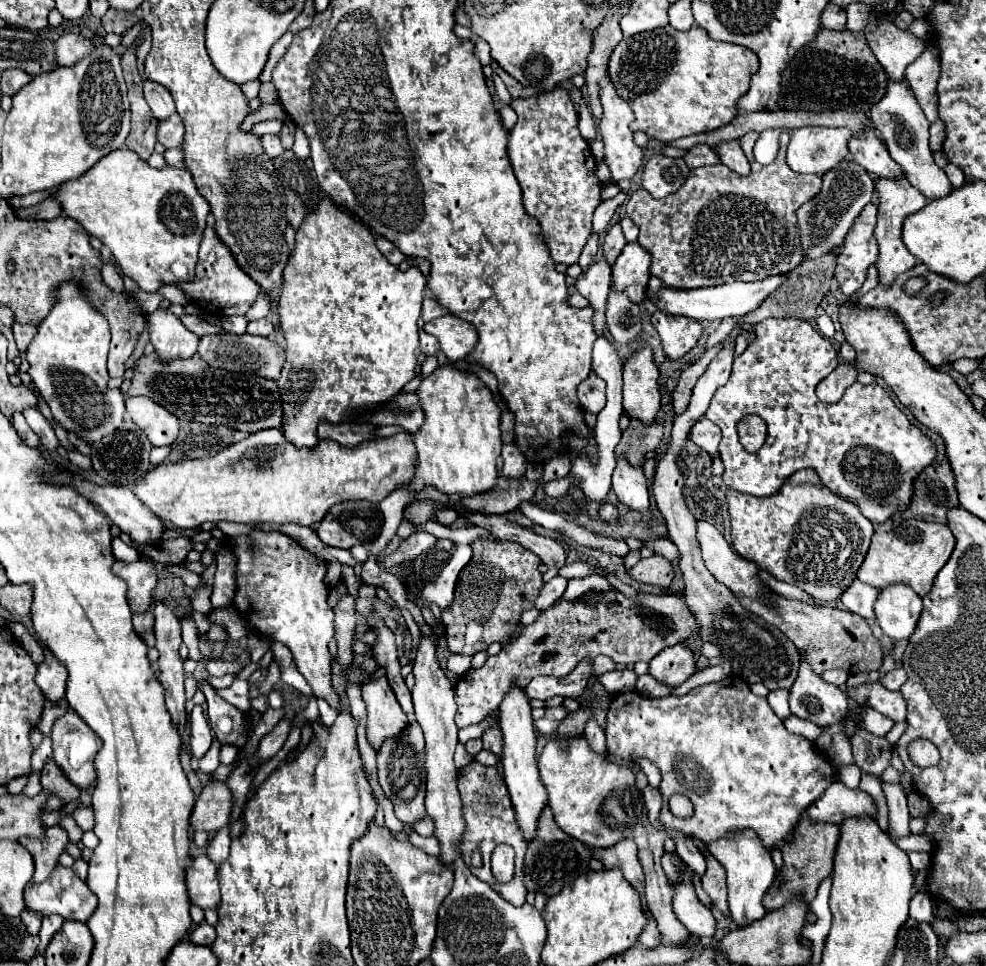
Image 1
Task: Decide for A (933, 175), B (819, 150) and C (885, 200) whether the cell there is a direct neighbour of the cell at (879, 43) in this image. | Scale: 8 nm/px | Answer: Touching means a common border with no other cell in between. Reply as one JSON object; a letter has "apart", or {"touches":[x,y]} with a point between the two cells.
{"A":{"touches":[895,80]},"B":"apart","C":"apart"}

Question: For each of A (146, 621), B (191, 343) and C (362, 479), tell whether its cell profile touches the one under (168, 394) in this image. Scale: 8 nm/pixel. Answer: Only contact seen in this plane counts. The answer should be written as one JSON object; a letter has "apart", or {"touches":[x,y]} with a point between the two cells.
{"A":"apart","B":{"touches":[173,359]},"C":{"touches":[264,429]}}

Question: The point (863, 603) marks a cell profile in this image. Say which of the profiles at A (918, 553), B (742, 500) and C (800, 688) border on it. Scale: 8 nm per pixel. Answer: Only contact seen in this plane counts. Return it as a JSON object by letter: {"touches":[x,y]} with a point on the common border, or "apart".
{"A":{"touches":[868,584]},"B":{"touches":[847,589]},"C":"apart"}

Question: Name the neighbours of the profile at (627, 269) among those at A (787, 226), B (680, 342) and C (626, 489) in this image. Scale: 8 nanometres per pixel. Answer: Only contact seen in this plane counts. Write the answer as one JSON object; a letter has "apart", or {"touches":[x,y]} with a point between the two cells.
{"A":{"touches":[649,254]},"B":"apart","C":"apart"}

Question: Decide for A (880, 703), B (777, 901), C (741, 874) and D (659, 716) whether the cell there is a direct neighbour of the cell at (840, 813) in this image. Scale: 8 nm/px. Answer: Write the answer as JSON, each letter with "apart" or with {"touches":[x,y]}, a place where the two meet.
{"A":"apart","B":{"touches":[821,820]},"C":"apart","D":{"touches":[819,797]}}

